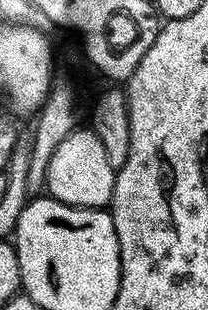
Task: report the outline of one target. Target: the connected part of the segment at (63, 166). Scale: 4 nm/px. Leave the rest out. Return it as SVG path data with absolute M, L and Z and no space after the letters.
M80 129L69 133L69 137L65 137L61 145L57 145L53 157L49 157L45 191L50 198L70 207L103 209L110 204L116 170L113 165L109 165L105 145L101 145L101 137L97 137L97 133L93 130Z

